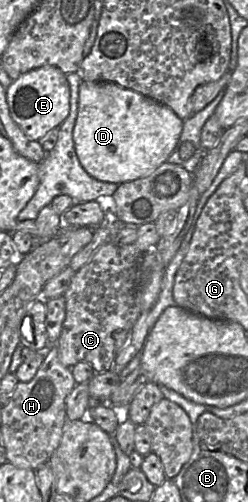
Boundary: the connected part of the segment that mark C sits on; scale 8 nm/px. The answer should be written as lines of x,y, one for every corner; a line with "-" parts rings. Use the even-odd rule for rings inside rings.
103,244
74,275
63,294
66,317
56,343
61,363
72,368
79,361
89,362
95,373
111,370
116,358
114,333
132,330
140,308
141,262
143,252
136,245

